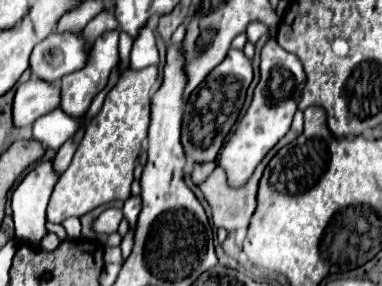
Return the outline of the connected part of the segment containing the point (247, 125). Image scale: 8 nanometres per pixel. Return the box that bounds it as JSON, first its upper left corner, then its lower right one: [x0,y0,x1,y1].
[216,40,306,188]

